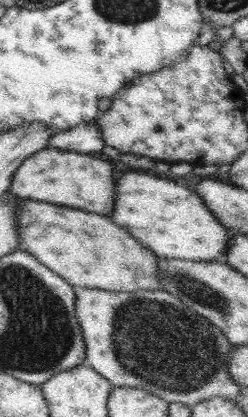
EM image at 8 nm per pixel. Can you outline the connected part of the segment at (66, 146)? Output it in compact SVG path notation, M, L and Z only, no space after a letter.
M96 121L79 124L75 128L63 132L53 133L49 137L49 148L73 151L81 154L101 151L105 142L101 140L101 132Z

